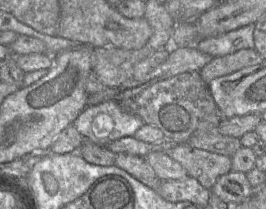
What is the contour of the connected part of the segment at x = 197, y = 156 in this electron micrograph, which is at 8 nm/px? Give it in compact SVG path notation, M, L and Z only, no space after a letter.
M177 144L168 154L186 169L189 176L209 190L220 176L232 171L231 157L198 149L188 144Z

